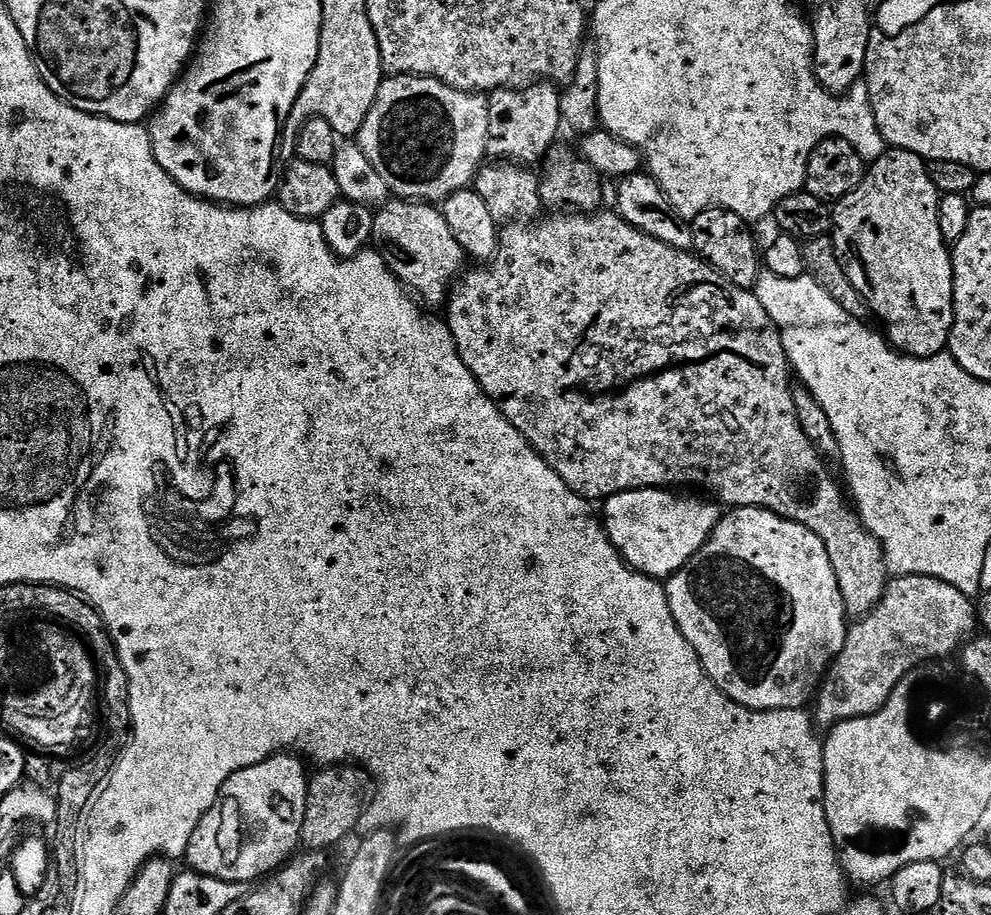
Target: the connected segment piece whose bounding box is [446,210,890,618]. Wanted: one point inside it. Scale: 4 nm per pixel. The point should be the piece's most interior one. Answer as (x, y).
(626, 363)

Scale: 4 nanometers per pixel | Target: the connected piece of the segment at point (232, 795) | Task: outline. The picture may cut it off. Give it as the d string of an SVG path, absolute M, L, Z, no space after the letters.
M281 754L234 773L225 782L214 806L210 806L210 810L200 819L194 830L186 857L187 867L191 871L202 873L203 876L245 886L275 873L301 847L302 818L306 814L310 776L310 772L304 767L305 761L299 755Z

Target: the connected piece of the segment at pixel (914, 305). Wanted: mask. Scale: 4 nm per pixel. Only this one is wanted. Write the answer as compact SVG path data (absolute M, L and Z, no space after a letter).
M893 148L885 151L882 158L871 161L858 190L834 204L834 236L841 245L852 244L864 267L864 276L868 279L866 299L871 315L884 323L883 335L896 351L905 356L917 356L920 360L947 349L954 323L952 253L942 238L942 230L938 230L940 198L939 190L934 182L930 182L926 161L918 154Z

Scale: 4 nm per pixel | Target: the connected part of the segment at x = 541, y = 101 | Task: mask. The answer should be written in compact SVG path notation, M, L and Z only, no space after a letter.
M551 82L532 84L529 88L519 90L502 88L491 93L488 102L490 130L487 155L500 162L521 166L539 165L557 143L556 135L562 131L561 93L561 89Z

